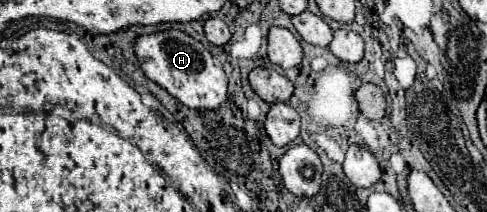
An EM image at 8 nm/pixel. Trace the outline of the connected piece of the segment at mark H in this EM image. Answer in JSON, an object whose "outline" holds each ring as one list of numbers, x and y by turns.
{"outline":[[176,29,160,31,138,37,134,51,144,75,166,89,182,105,190,109,218,109,228,99,226,73,220,61,216,61,198,39]]}

